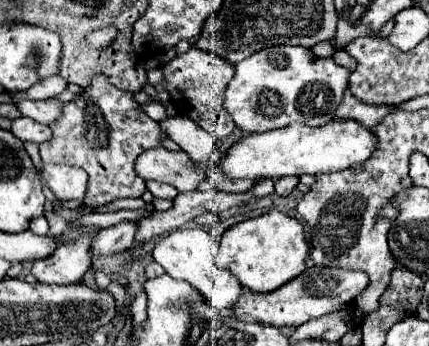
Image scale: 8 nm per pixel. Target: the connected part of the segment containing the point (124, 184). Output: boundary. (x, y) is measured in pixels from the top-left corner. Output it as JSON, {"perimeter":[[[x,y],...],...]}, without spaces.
{"perimeter":[[[95,73],[79,97],[63,105],[61,117],[49,127],[53,139],[39,145],[41,159],[47,163],[69,163],[87,171],[89,183],[83,201],[87,207],[101,207],[121,197],[141,197],[145,181],[135,171],[135,159],[145,149],[161,147],[167,139],[163,127],[143,111],[133,93],[115,89],[103,73]]]}

